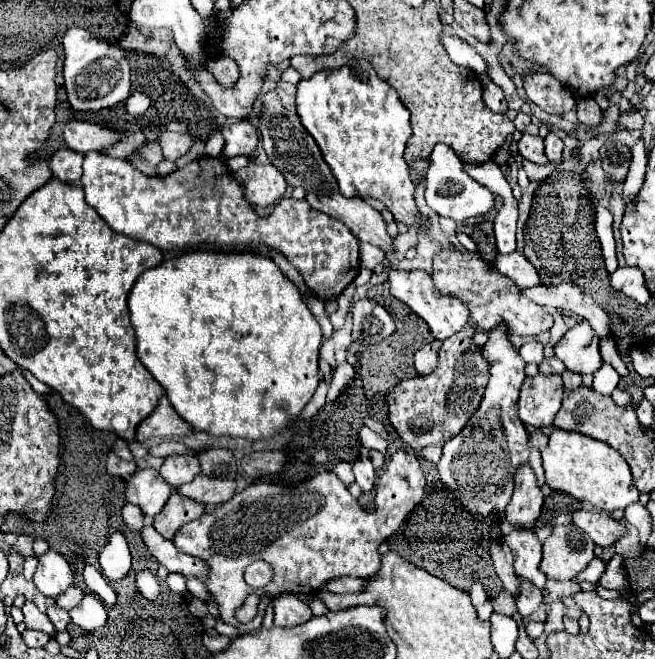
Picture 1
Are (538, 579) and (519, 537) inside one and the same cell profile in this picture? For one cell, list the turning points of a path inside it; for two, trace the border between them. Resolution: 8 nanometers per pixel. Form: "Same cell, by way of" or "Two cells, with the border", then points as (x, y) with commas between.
Same cell, by way of (534, 574), (528, 546)

